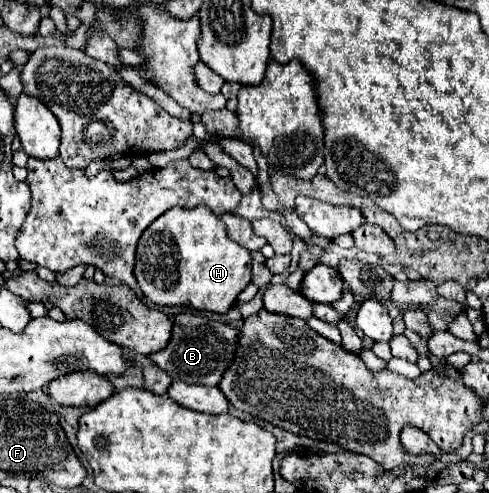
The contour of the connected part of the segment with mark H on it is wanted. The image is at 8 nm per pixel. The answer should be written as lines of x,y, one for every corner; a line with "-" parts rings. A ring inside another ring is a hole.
171,208
165,212
165,216
157,218
139,238
137,244
137,256
135,256
135,268
133,274
145,294
153,304
157,306
187,306
195,310
209,310
223,314
227,312
237,296
247,288
251,282
251,268
249,268
251,254
227,238
225,224
221,224
219,216
215,216
209,208

